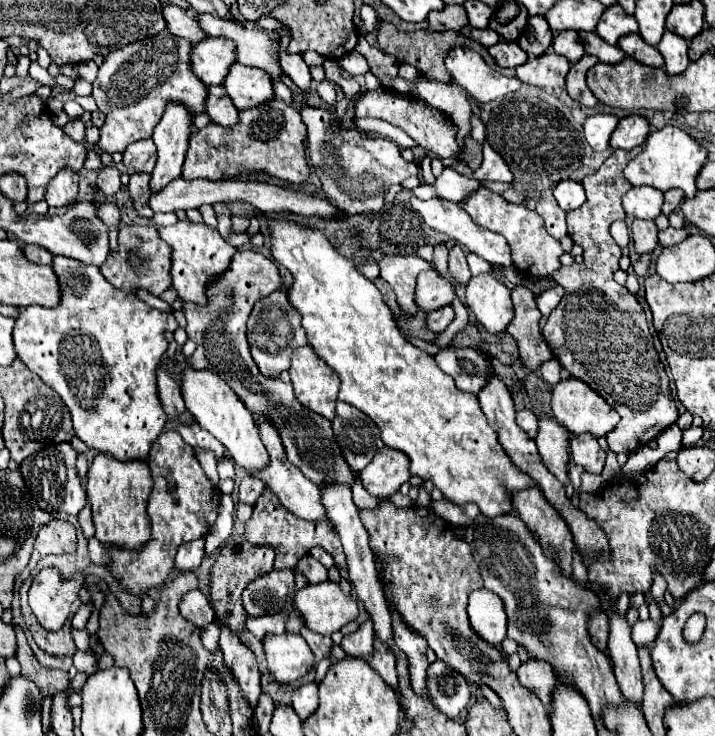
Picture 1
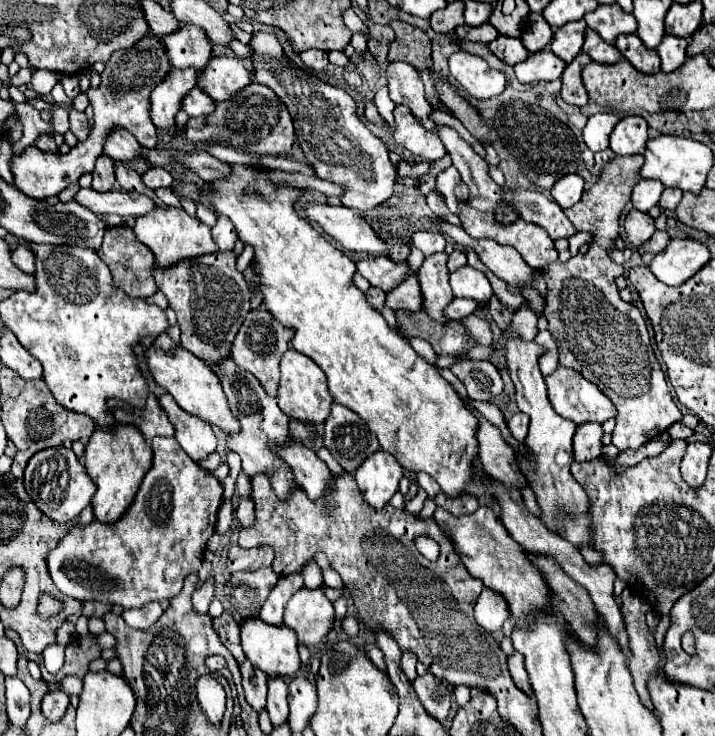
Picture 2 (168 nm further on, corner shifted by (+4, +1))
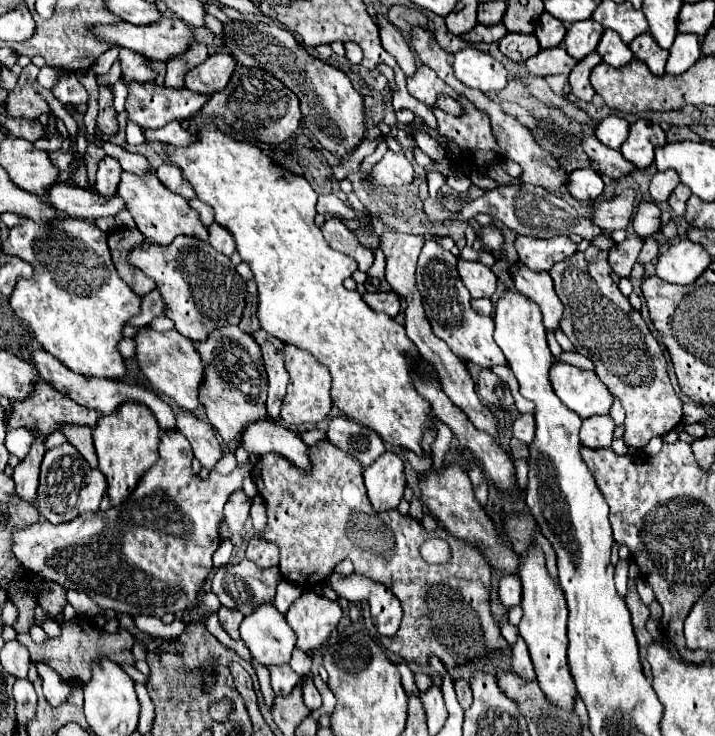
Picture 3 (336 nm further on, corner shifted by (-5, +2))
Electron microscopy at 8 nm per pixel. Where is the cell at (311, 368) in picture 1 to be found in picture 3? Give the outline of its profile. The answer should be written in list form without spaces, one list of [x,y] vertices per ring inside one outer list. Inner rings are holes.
[[[285,344],[285,366],[291,376],[287,386],[287,396],[281,406],[281,420],[287,424],[319,424],[329,418],[329,412],[333,408],[331,398],[331,376],[329,370],[323,364],[317,364],[309,352],[301,352],[299,348],[293,348],[291,344]]]

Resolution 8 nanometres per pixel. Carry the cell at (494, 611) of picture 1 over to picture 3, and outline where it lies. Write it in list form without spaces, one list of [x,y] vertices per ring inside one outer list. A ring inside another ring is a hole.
[[[505,574],[499,580],[499,600],[505,606],[505,610],[519,606],[519,602],[521,602],[521,580],[517,574]]]

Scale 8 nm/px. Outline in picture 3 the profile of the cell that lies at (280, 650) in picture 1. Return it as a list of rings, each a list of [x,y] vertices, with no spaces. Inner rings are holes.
[[[261,604],[241,622],[241,640],[259,664],[287,664],[297,636],[273,604]]]

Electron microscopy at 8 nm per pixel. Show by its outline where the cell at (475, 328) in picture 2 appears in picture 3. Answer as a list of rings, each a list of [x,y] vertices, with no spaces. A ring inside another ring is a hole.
[[[427,240],[421,250],[417,264],[417,288],[421,292],[423,308],[433,328],[433,334],[445,340],[447,346],[453,350],[453,354],[457,354],[459,358],[467,358],[469,362],[475,362],[483,368],[505,364],[505,356],[493,340],[495,332],[493,318],[477,314],[469,304],[471,296],[459,278],[457,256],[451,254],[449,250],[443,250],[433,240]]]

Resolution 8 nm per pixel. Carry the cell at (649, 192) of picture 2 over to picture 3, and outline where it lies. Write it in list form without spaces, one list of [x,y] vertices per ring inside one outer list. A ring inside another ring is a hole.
[[[665,170],[665,172],[657,172],[651,180],[649,186],[649,194],[653,202],[665,202],[669,198],[669,194],[673,192],[673,188],[679,186],[679,176],[675,170]]]

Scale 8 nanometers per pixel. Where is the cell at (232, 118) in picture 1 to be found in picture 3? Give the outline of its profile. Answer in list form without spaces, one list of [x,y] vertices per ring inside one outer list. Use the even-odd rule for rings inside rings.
[[[127,84],[127,112],[141,128],[161,128],[171,120],[185,120],[195,116],[207,96],[183,90],[171,90],[157,84]]]

